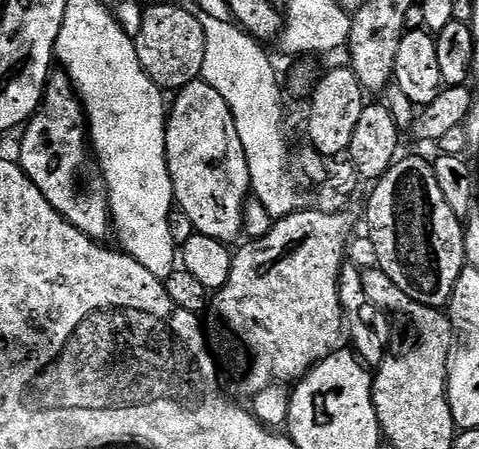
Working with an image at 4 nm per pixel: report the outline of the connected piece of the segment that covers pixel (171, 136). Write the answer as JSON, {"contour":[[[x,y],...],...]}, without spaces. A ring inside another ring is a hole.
{"contour":[[[199,80],[188,84],[183,90],[177,91],[173,98],[166,119],[166,159],[177,209],[182,209],[183,216],[194,225],[197,233],[227,244],[237,243],[238,234],[240,238],[243,233],[242,211],[251,188],[248,160],[244,156],[244,144],[240,144],[240,136],[236,132],[236,120],[224,96],[220,96],[220,92],[216,92],[216,88],[207,82]]]}

